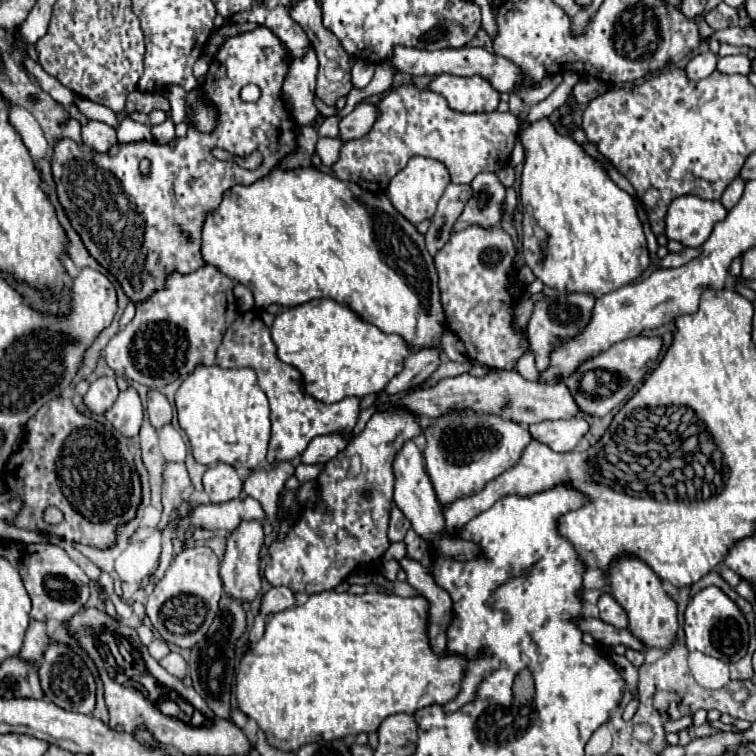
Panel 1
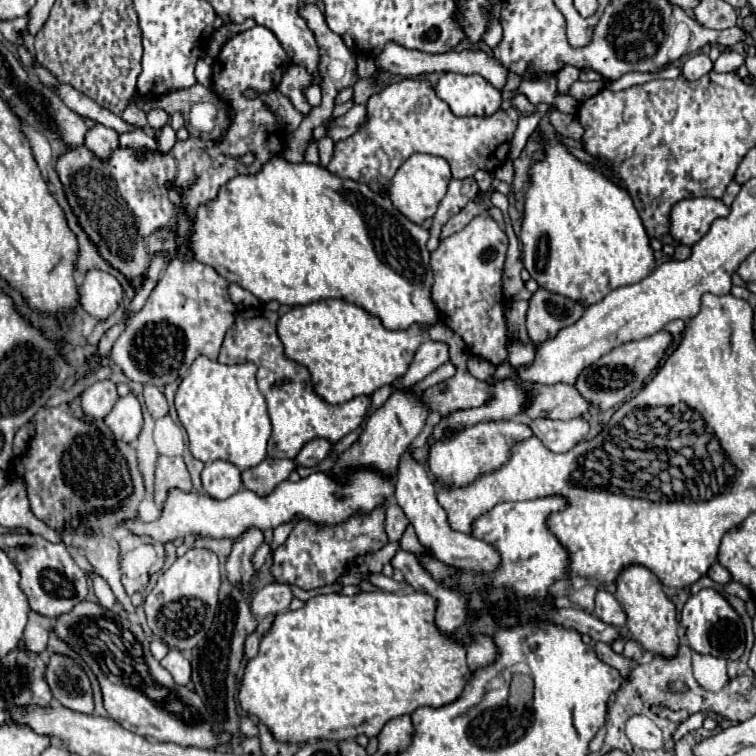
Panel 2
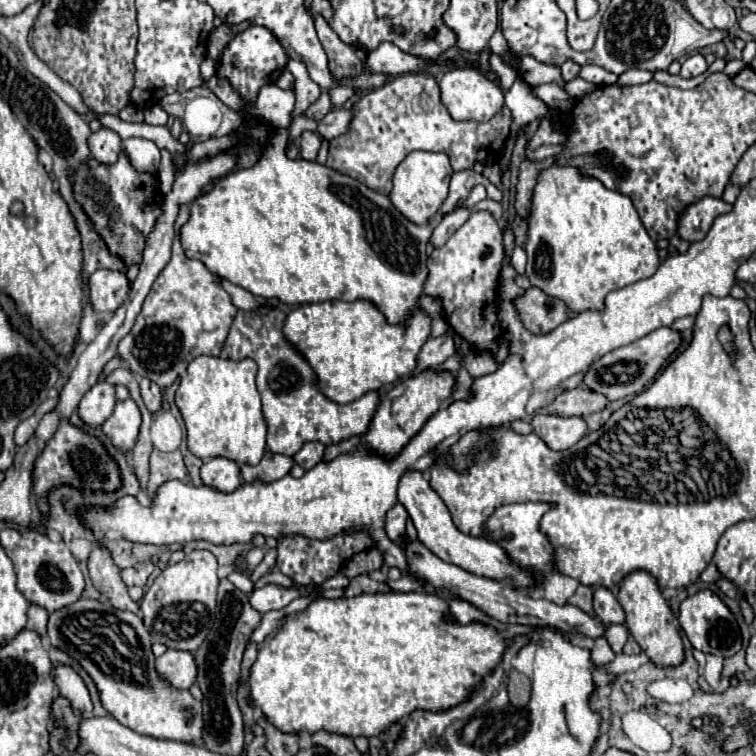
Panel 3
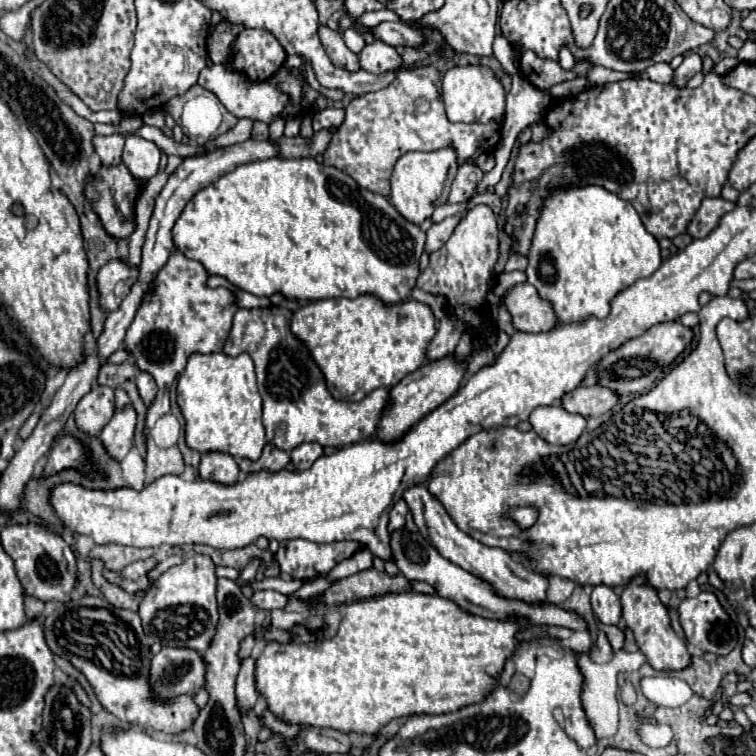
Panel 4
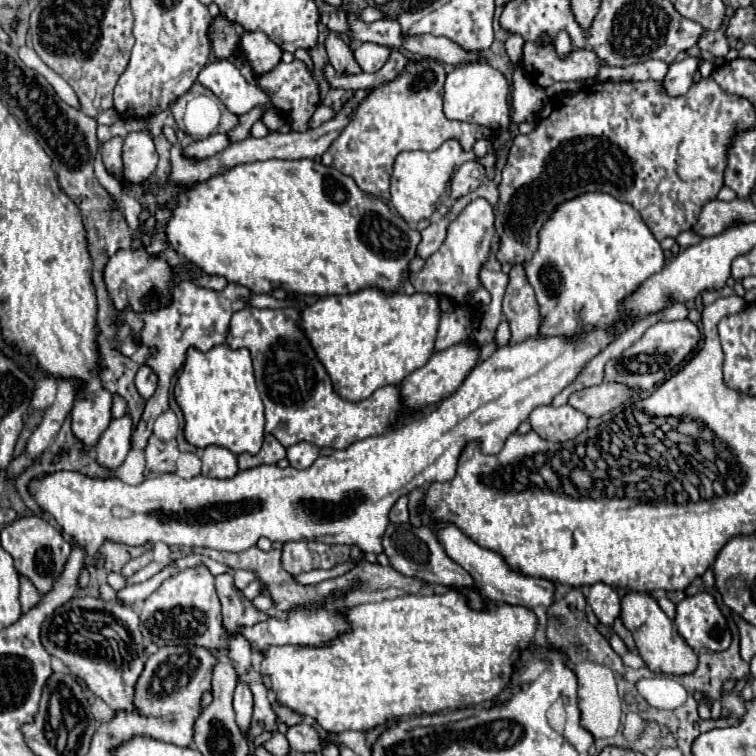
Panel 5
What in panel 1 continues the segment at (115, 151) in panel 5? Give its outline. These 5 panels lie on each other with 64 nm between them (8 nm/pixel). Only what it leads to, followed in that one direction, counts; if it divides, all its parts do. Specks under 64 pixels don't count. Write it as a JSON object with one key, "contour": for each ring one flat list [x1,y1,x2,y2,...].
{"contour":[[88,120,88,124,82,126,82,142,98,152,106,152,112,144,116,144,116,128,110,124]]}

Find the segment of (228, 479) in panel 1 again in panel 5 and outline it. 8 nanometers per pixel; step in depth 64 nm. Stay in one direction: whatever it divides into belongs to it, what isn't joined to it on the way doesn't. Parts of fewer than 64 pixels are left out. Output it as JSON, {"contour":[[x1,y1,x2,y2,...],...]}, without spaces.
{"contour":[[208,446,204,448,204,456,202,456,202,474,204,476,212,476,212,478,232,478,238,472,238,464,236,464,236,456,220,446]]}

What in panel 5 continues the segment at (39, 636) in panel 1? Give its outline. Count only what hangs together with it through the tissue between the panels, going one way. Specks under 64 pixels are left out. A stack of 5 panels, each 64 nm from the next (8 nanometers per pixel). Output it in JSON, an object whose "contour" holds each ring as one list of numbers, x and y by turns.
{"contour":[[20,578,20,604,22,604,24,612,28,612,36,604,40,604,40,594,36,592,36,588,32,586,32,582,28,578]]}

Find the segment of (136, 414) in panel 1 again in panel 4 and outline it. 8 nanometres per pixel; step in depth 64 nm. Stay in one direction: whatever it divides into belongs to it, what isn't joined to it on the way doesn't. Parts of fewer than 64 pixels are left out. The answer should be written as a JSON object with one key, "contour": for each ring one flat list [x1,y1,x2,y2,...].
{"contour":[[132,404,118,408,112,420,102,428,100,438,106,450,116,458,122,460,134,446,134,430,136,430,136,410]]}

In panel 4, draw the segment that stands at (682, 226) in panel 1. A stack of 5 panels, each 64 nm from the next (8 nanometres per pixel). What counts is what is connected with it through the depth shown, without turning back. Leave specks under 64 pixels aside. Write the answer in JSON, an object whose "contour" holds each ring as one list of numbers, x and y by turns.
{"contour":[[704,198,696,216,688,224,688,234,692,238,706,238,718,224,720,216,734,210,734,202,726,202,724,198]]}

